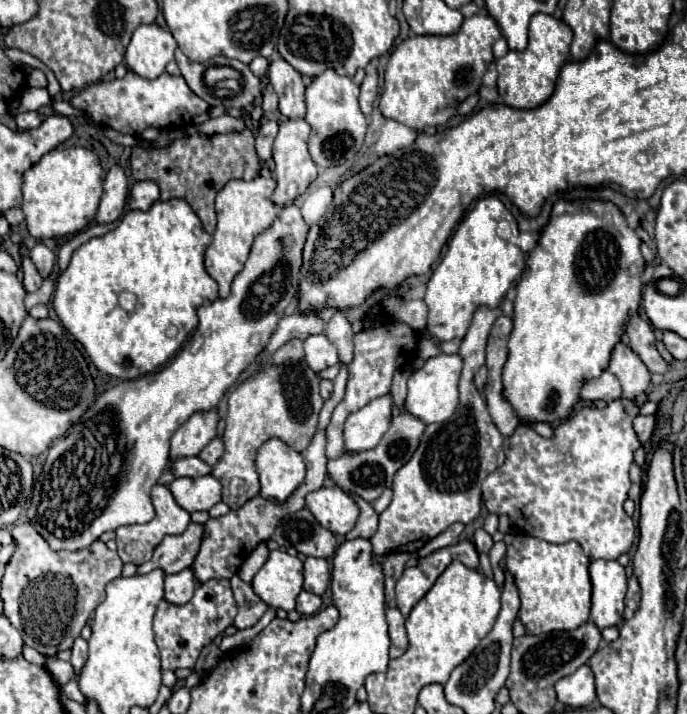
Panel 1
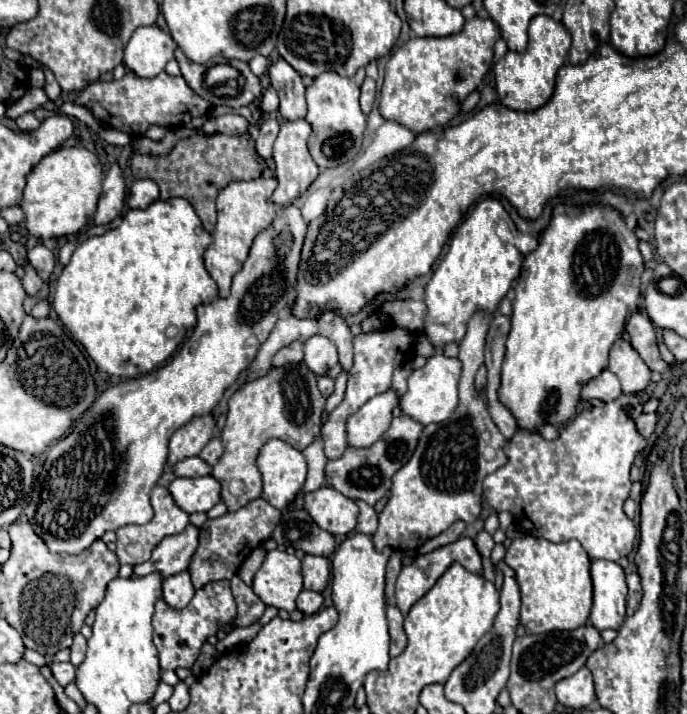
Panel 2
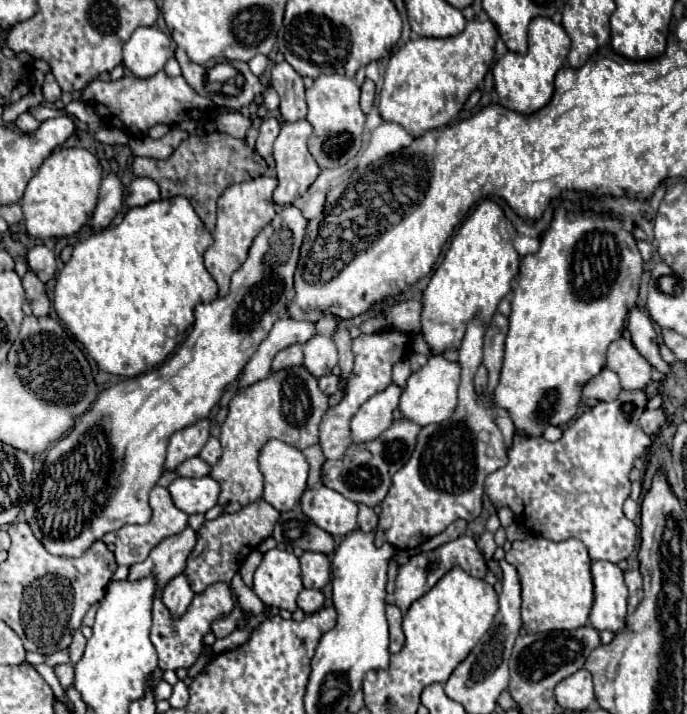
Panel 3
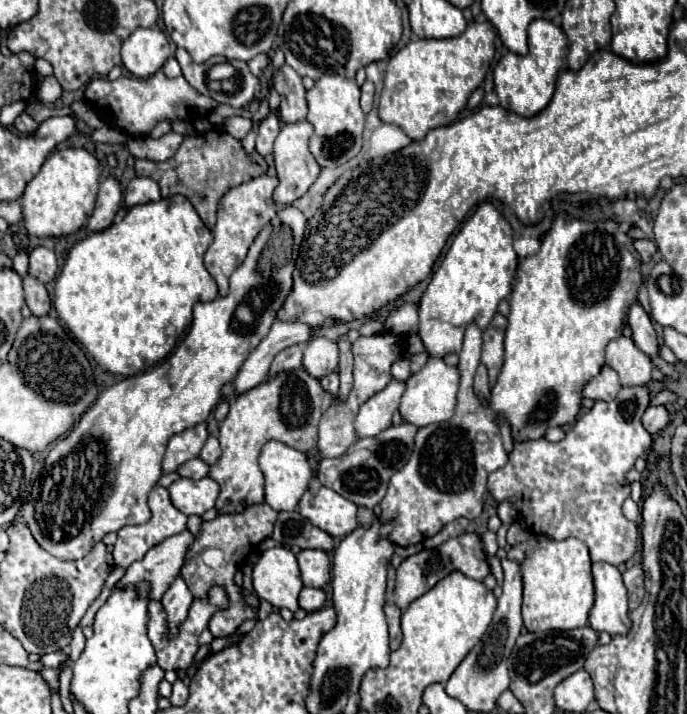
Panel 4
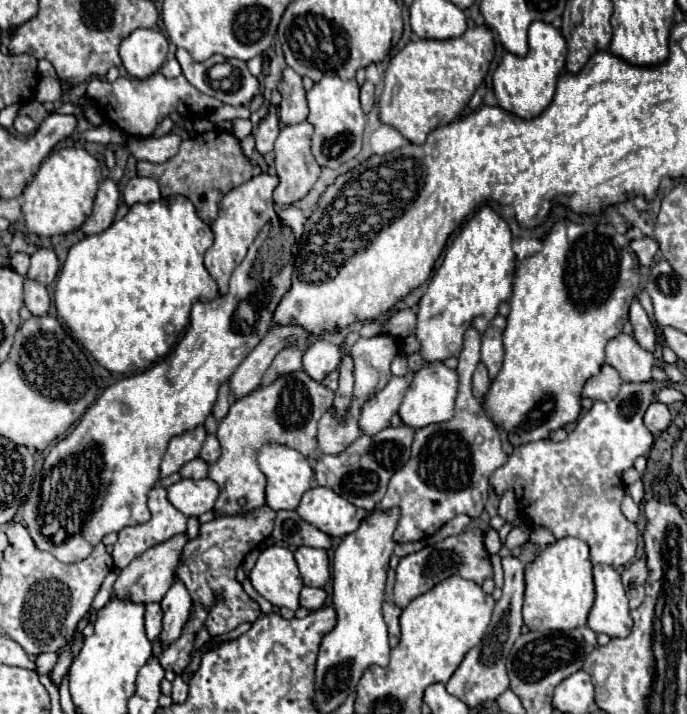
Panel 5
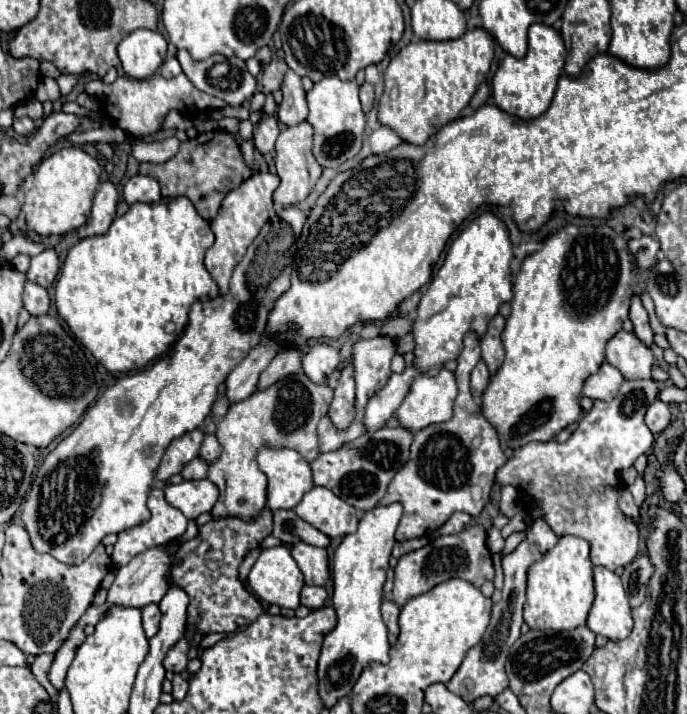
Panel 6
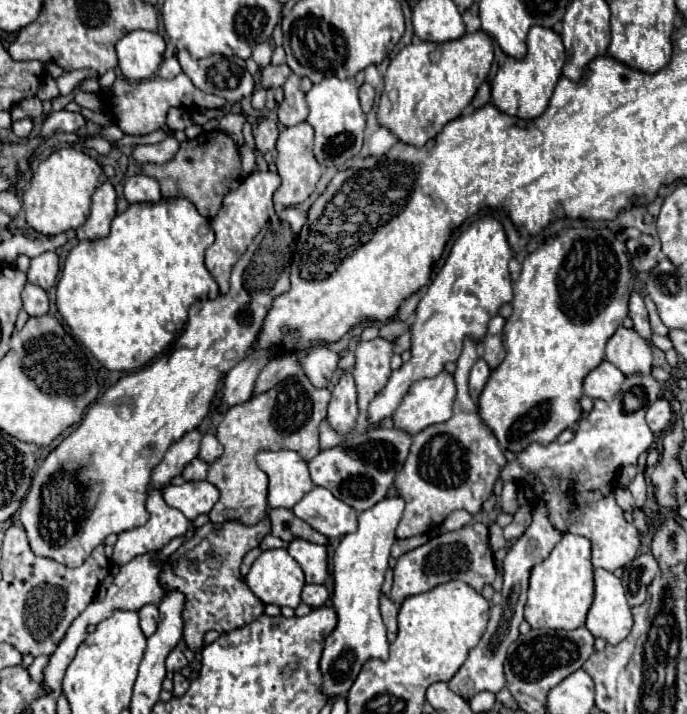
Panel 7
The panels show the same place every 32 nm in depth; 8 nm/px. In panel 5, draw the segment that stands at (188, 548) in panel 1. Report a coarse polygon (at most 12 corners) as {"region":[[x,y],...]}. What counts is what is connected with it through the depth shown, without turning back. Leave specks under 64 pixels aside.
{"region":[[188,534],[146,550],[112,596],[160,602],[176,580]]}

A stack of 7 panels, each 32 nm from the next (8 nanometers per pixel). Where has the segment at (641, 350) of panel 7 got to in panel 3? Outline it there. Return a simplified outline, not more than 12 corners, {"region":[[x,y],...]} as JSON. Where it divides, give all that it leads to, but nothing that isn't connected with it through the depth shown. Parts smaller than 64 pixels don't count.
{"region":[[618,338],[608,348],[608,364],[624,390],[644,390],[650,364],[634,344]]}

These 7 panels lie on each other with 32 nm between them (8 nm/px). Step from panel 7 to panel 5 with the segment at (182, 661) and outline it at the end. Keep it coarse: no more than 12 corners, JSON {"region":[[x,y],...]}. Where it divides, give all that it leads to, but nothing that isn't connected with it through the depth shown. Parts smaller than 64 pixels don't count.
{"region":[[194,604],[176,642],[160,652],[160,666],[176,674],[192,660],[210,608]]}

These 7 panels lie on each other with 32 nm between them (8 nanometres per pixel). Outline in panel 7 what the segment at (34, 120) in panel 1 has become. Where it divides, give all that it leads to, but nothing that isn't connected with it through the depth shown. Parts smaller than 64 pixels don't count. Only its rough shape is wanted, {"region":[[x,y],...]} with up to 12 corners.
{"region":[[30,118],[16,120],[12,130],[16,136],[26,138],[32,130]]}

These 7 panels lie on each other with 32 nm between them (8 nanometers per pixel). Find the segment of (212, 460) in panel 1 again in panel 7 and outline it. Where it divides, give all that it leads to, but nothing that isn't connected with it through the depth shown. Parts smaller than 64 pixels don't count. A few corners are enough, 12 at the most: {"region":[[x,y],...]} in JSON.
{"region":[[204,434],[200,458],[212,464],[222,454],[214,434]]}

